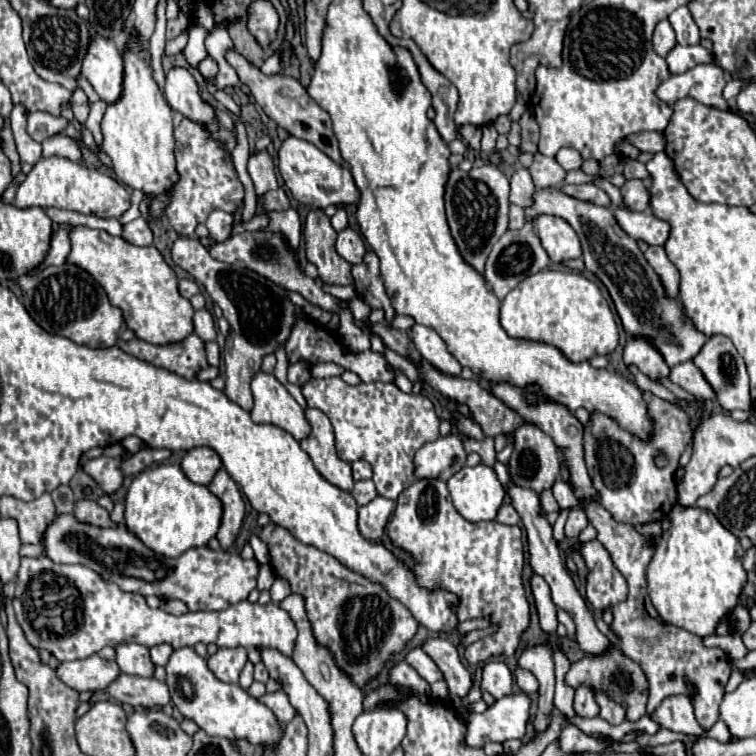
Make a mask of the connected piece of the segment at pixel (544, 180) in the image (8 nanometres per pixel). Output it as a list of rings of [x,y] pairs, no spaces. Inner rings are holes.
[[[542,153],[534,155],[534,163],[530,165],[530,173],[532,173],[536,189],[558,187],[564,183],[564,177],[566,177],[566,171],[562,169],[562,165],[554,157],[546,157]]]

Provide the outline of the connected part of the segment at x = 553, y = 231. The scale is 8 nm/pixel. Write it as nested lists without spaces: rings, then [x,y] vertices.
[[[538,215],[534,225],[536,225],[538,237],[542,241],[542,247],[546,249],[548,257],[554,263],[562,263],[562,261],[568,261],[568,259],[578,259],[582,255],[580,239],[578,239],[576,231],[562,217]]]

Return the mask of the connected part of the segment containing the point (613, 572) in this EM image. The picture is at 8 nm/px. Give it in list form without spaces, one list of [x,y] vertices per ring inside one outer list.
[[[600,541],[574,543],[572,551],[578,551],[588,567],[586,599],[596,611],[606,611],[628,597],[628,583]]]

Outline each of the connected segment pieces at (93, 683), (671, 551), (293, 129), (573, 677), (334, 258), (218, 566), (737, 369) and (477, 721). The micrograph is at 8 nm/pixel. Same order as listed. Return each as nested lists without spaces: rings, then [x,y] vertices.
[[[96,653],[86,659],[62,661],[56,669],[56,675],[76,691],[104,691],[118,673],[116,661],[106,661]]]
[[[676,503],[668,519],[670,529],[662,533],[646,571],[650,599],[668,623],[686,629],[694,635],[712,635],[718,621],[724,615],[730,615],[732,609],[738,605],[738,595],[746,585],[746,571],[742,567],[744,549],[740,547],[738,537],[734,537],[726,527],[722,527],[722,523],[708,509],[682,507],[680,503]]]
[[[228,49],[224,59],[236,69],[238,73],[238,79],[240,83],[248,85],[256,103],[264,109],[264,113],[282,129],[286,129],[292,137],[298,137],[298,139],[304,139],[304,141],[310,141],[314,143],[320,151],[324,151],[330,159],[334,159],[338,165],[342,165],[342,159],[340,159],[340,151],[336,147],[336,137],[332,133],[332,123],[330,123],[330,115],[306,93],[306,89],[292,77],[286,77],[286,75],[274,75],[274,77],[268,77],[264,75],[258,67],[254,67],[250,61],[246,61],[236,49]]]
[[[614,649],[610,657],[582,657],[578,663],[572,663],[564,683],[570,685],[572,689],[580,685],[590,685],[614,701],[618,701],[622,707],[626,707],[626,719],[636,723],[644,713],[646,713],[646,697],[648,697],[648,685],[646,685],[646,675],[642,673],[640,665],[634,663],[630,657],[626,657],[620,649]]]
[[[310,211],[304,221],[304,241],[306,257],[316,265],[320,279],[326,285],[352,285],[350,263],[346,263],[334,249],[336,231],[330,225],[330,219],[324,211]]]
[[[60,515],[46,529],[42,545],[46,547],[46,555],[54,563],[82,563],[82,565],[94,569],[96,573],[100,573],[102,577],[106,577],[106,581],[114,581],[122,591],[140,593],[144,597],[156,595],[160,599],[180,599],[188,605],[190,611],[228,609],[230,605],[234,605],[238,601],[246,601],[248,593],[256,587],[256,575],[258,575],[258,561],[256,559],[242,559],[236,553],[228,553],[222,549],[212,551],[210,547],[194,547],[194,549],[188,549],[186,553],[182,553],[180,557],[170,559],[164,555],[156,555],[152,549],[148,549],[132,531],[126,529],[124,523],[120,523],[116,527],[102,529],[102,527],[74,521],[74,515]]]
[[[712,335],[706,345],[702,347],[702,351],[694,357],[696,367],[700,367],[700,371],[704,373],[704,377],[710,381],[710,385],[716,391],[716,401],[720,403],[720,407],[734,411],[734,409],[752,409],[752,401],[750,401],[750,391],[748,391],[748,373],[744,367],[744,361],[740,357],[740,353],[736,351],[734,343],[724,337],[724,335]]]
[[[510,695],[502,697],[496,701],[496,705],[488,707],[480,715],[470,715],[466,723],[466,733],[464,733],[464,745],[466,747],[484,747],[490,741],[504,743],[508,739],[522,739],[526,733],[526,723],[528,723],[528,709],[530,709],[530,699],[526,695]]]

